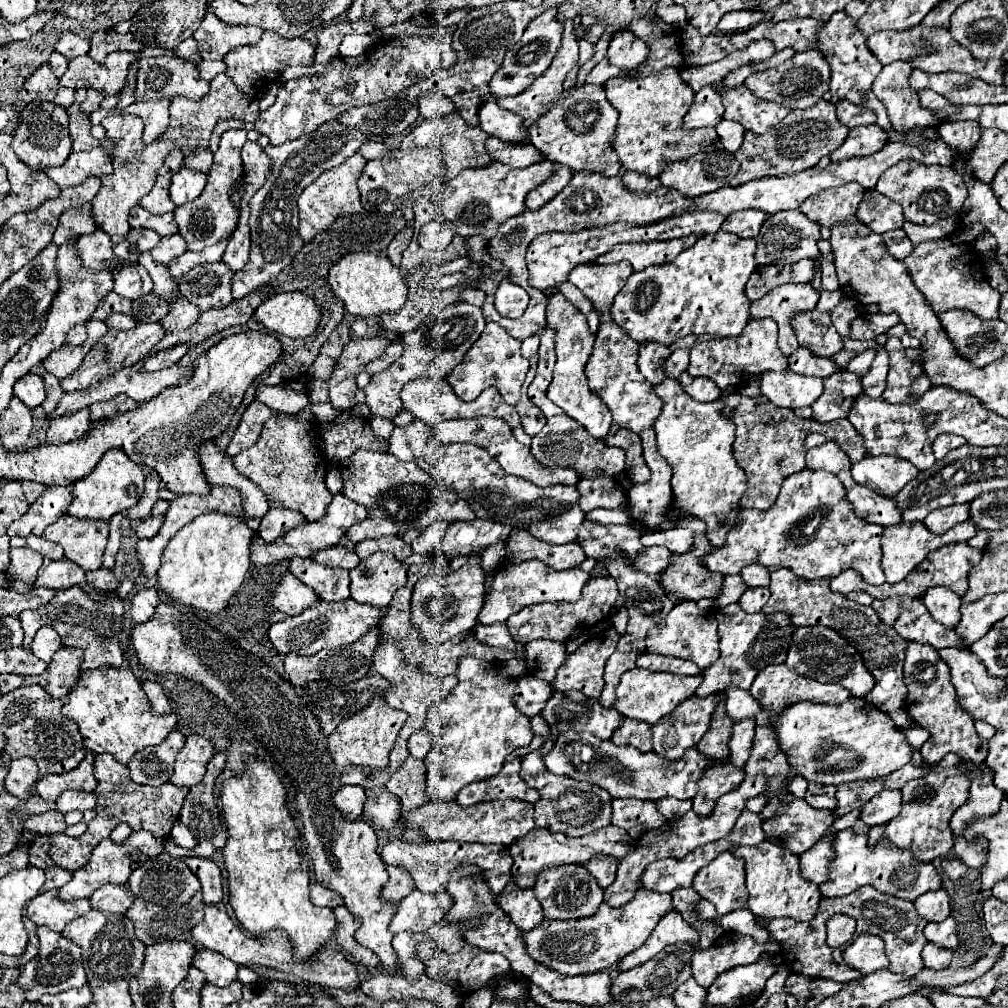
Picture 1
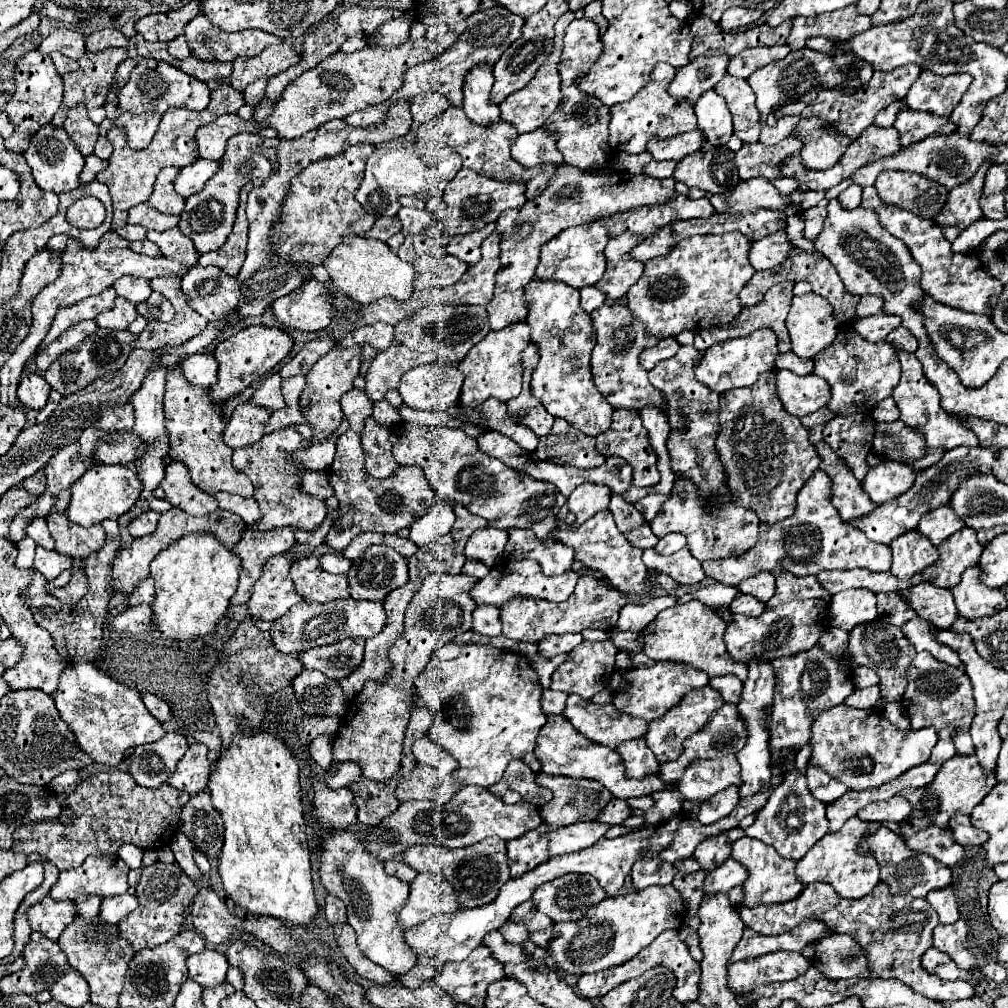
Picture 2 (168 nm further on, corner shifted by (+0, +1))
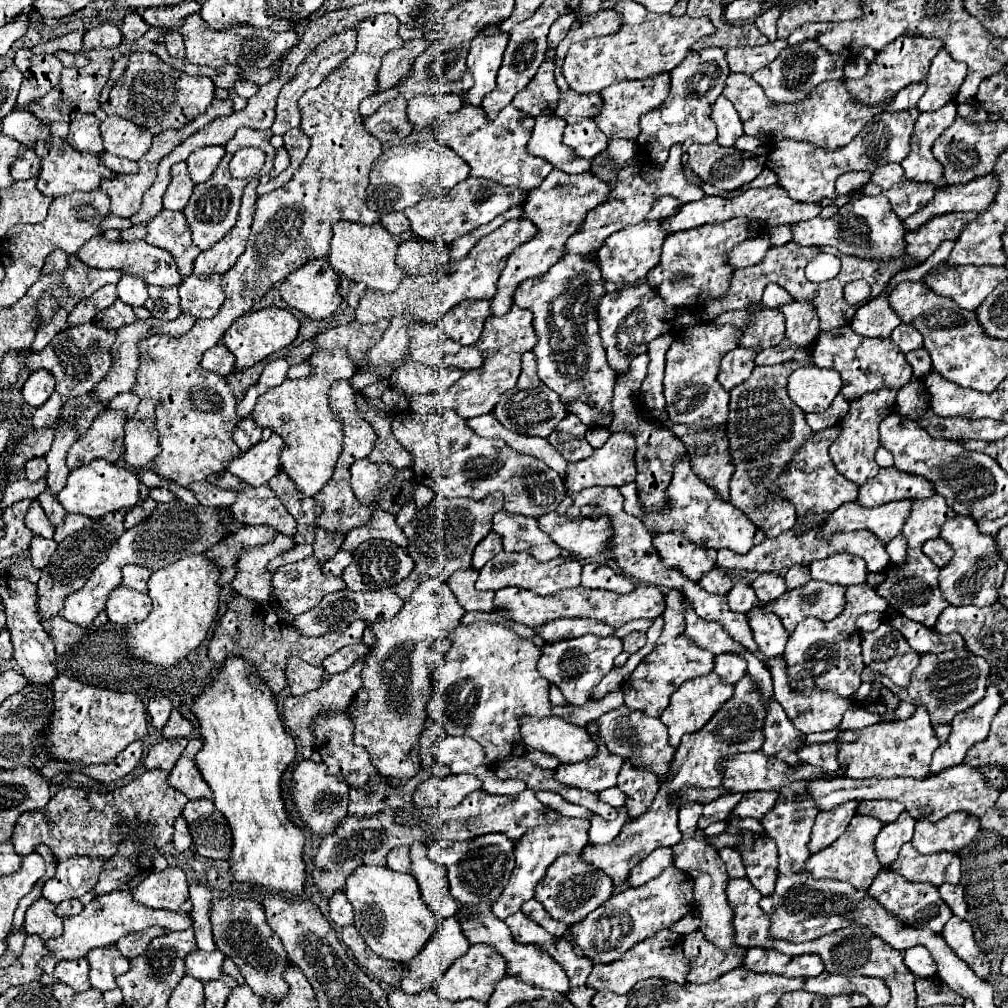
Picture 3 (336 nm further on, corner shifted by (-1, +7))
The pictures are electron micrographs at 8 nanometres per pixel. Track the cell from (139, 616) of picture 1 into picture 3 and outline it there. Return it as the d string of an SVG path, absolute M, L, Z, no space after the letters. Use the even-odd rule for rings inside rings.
M125 566L123 568L123 584L137 592L147 592L149 576L151 576L151 570L143 568L143 566Z

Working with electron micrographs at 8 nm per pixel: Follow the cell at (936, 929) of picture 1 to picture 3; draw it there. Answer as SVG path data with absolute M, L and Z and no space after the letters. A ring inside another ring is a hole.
M953 916L943 932L941 932L943 940L949 944L949 948L969 964L969 968L979 976L979 978L987 978L989 976L989 958L979 950L979 946L975 944L973 938L973 930L971 924L967 920L961 920L957 916Z

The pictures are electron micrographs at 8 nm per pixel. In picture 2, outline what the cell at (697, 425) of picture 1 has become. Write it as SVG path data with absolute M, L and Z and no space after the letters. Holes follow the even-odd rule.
M686 478L676 480L672 498L662 506L660 514L654 518L654 522L650 522L650 526L656 538L664 538L666 534L672 534L672 532L684 534L688 540L686 548L700 562L712 560L712 558L724 558L724 556L742 556L752 546L756 546L758 534L760 534L758 516L752 514L752 510L744 510L742 506L738 506L730 490L722 498L720 508L714 508L714 506L706 508L700 500L700 492Z

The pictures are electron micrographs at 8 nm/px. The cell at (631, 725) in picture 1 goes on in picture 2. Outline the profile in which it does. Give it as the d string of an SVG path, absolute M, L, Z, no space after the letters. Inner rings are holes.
M638 738L632 742L622 742L616 748L616 752L620 754L620 758L624 762L624 770L626 770L628 778L642 780L660 768L660 762L652 754L652 750L648 750L644 738Z

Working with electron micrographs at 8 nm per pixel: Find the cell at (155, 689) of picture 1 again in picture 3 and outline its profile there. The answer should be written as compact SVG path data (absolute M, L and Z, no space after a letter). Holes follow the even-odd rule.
M153 696L147 704L147 712L151 716L151 726L163 728L165 722L169 720L169 714L171 714L171 700L165 696Z

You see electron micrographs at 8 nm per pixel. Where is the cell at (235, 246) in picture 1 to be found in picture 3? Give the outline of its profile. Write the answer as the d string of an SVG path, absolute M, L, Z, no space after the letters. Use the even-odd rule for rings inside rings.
M251 180L245 190L243 190L243 198L241 198L241 210L239 210L239 220L235 224L235 228L217 244L213 244L213 248L203 250L197 258L195 258L195 274L211 274L211 272L221 272L225 274L235 262L237 258L245 252L245 244L249 240L249 228L253 224L253 212L255 212L255 202L257 202L257 188L259 180Z

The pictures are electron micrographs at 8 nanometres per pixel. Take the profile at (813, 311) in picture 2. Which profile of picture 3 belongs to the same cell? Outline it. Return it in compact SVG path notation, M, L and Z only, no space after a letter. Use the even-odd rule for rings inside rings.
M797 300L793 304L781 306L781 312L787 322L787 338L797 346L811 346L819 336L819 316L809 300Z

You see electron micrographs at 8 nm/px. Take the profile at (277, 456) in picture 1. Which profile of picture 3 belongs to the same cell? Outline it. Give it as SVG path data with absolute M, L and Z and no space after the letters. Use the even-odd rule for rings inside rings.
M267 484L257 486L257 488L239 486L237 490L239 490L237 502L231 506L237 522L241 522L243 526L267 524L285 536L295 534L293 516L285 510L281 500L277 500L277 496L273 496L273 490Z

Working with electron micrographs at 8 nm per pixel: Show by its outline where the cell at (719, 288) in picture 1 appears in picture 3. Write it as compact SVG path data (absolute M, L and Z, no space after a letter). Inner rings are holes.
M733 218L715 226L699 226L691 230L671 232L663 242L661 260L647 274L647 284L653 286L657 296L671 308L683 308L689 312L703 310L709 300L727 298L733 278L733 266L729 266L729 254L739 242L747 240L749 222L745 218Z

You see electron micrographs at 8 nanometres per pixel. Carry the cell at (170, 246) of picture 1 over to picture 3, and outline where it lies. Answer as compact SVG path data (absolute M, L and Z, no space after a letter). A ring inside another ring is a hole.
M161 210L161 214L147 222L145 240L157 248L171 252L181 276L189 276L193 272L193 262L201 250L193 244L183 212Z

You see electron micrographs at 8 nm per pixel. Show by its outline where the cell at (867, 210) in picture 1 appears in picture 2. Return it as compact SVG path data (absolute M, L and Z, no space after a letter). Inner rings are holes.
M868 186L862 194L862 208L870 208L878 212L880 224L896 238L900 238L912 252L914 260L922 266L922 290L930 294L940 304L960 308L964 312L976 312L976 314L990 314L992 306L996 304L996 298L1000 296L1002 284L984 270L984 264L966 256L966 254L954 254L950 248L950 242L944 238L942 230L928 218L920 218L908 210L896 210L894 206L886 208L882 206L876 188Z

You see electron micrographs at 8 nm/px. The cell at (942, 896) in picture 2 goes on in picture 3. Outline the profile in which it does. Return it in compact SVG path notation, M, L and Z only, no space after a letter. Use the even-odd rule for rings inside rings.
M943 884L939 886L939 894L945 900L945 904L951 908L951 912L959 918L965 918L967 914L967 902L963 896L963 886L961 884Z

